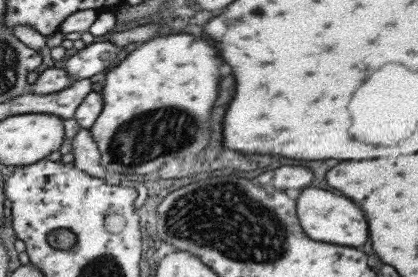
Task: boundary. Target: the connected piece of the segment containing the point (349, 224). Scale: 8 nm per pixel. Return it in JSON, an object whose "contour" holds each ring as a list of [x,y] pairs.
{"contour":[[[305,188],[305,190],[301,190],[301,194],[297,196],[295,202],[297,202],[295,208],[297,208],[299,226],[305,232],[305,236],[309,236],[311,240],[357,248],[357,246],[365,244],[365,240],[369,238],[367,222],[365,222],[361,210],[343,196],[335,196],[331,192],[319,190],[319,188]]]}

